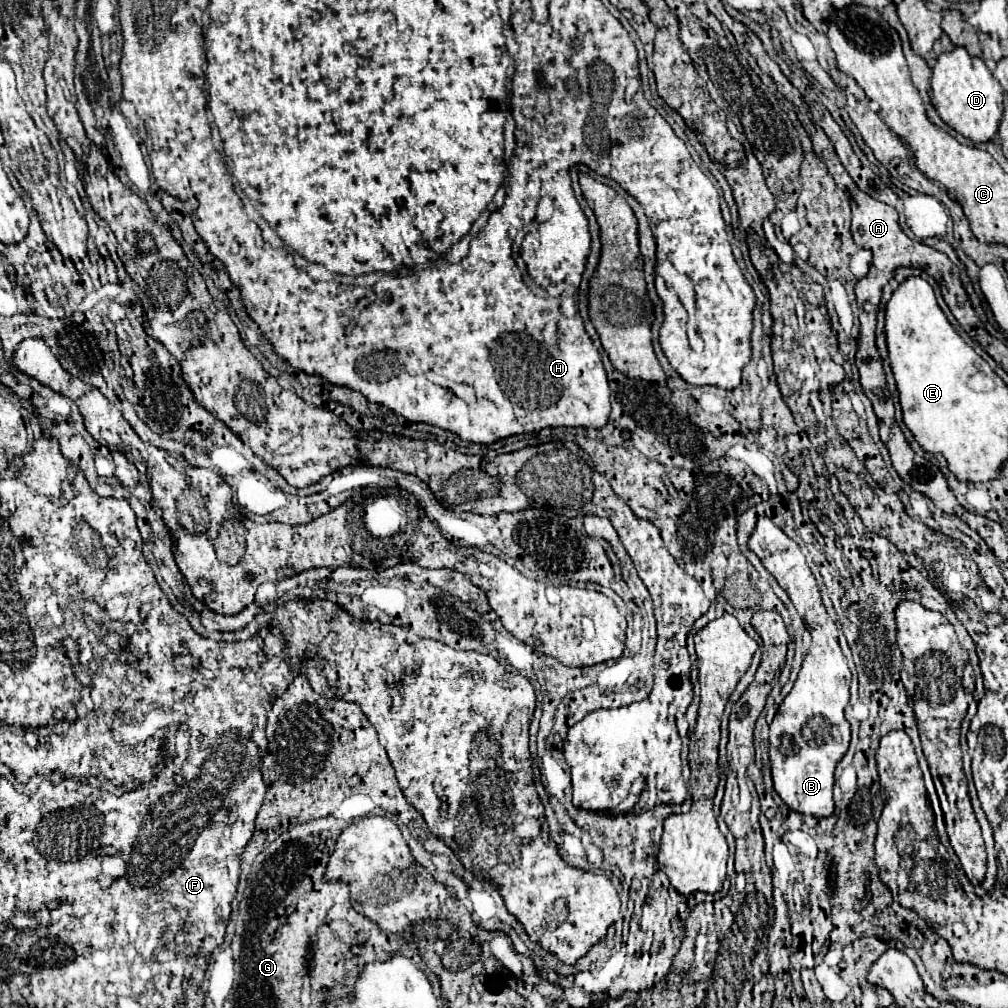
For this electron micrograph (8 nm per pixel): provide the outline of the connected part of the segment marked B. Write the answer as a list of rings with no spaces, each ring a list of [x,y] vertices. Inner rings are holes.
[[[759,517],[749,539],[749,549],[763,561],[765,569],[787,591],[797,613],[811,631],[813,643],[803,661],[791,693],[779,705],[769,729],[769,757],[777,795],[783,803],[803,815],[829,817],[833,813],[833,773],[849,747],[849,723],[843,715],[849,703],[851,671],[837,643],[837,625],[821,603],[817,581],[801,553],[799,545],[787,537],[771,519]]]

